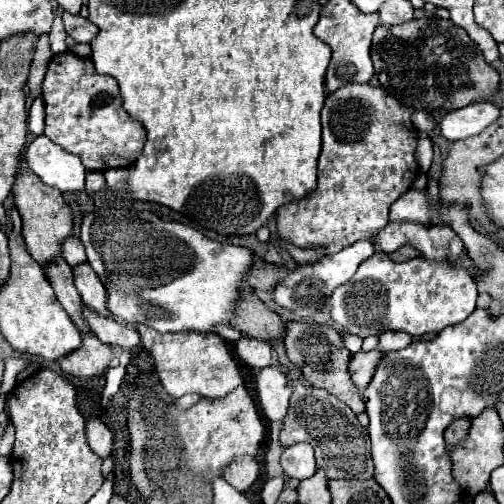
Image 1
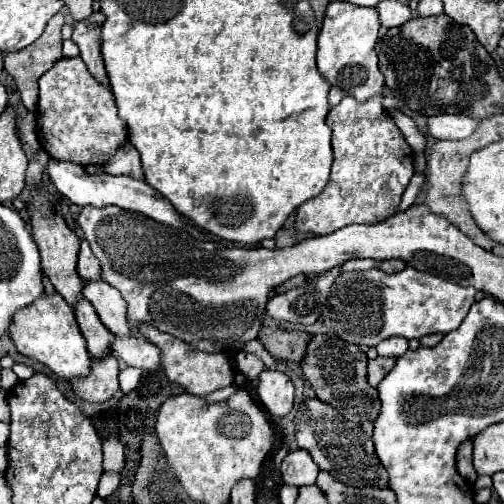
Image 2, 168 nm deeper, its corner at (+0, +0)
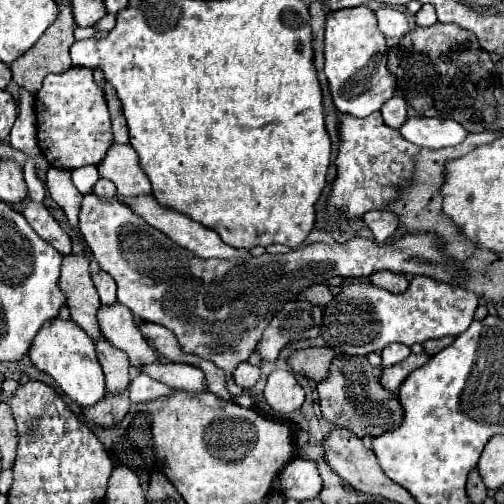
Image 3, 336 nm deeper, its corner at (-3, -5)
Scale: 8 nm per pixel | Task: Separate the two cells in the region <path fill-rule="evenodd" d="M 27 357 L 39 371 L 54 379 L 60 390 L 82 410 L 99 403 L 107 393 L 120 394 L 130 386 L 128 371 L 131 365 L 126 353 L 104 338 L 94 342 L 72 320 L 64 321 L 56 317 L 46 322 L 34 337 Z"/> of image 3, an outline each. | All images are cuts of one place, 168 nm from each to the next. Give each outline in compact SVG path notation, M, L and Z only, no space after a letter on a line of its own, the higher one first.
M56 317L46 322L34 337L27 357L39 371L54 379L60 390L82 410L96 405L107 395L105 375L97 358L95 342L72 320Z
M106 339L95 341L96 354L105 375L107 393L116 395L128 389L130 363L126 353L110 345Z

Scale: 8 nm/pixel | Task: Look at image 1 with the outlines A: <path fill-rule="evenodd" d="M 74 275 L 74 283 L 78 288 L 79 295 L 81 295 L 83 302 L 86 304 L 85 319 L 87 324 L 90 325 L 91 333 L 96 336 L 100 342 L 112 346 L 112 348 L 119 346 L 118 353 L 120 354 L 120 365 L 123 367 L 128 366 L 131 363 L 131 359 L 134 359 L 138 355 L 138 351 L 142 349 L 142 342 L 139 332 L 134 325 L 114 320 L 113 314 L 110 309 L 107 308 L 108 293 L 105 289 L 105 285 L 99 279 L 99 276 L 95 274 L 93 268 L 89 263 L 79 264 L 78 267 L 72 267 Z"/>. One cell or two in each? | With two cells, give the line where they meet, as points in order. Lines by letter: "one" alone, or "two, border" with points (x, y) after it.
A: two, border (86, 308), (88, 307), (100, 315), (113, 319)

